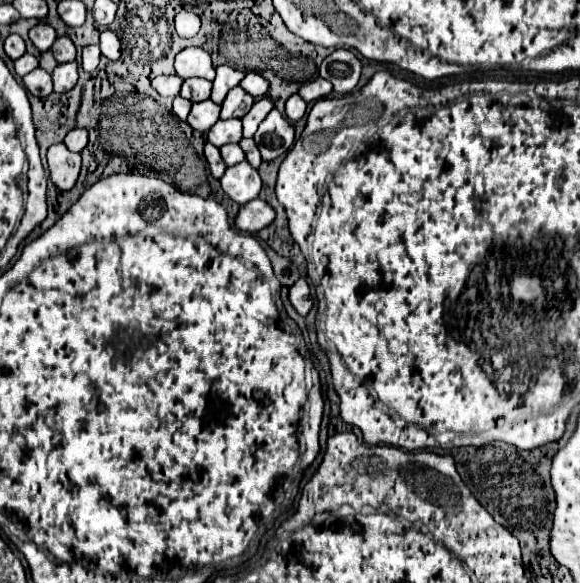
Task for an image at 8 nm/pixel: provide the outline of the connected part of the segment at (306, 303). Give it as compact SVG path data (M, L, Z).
M299 279L291 289L289 289L289 299L293 303L293 307L297 309L299 315L307 317L309 311L313 309L313 299L311 299L311 293L309 293L309 285L305 279Z

